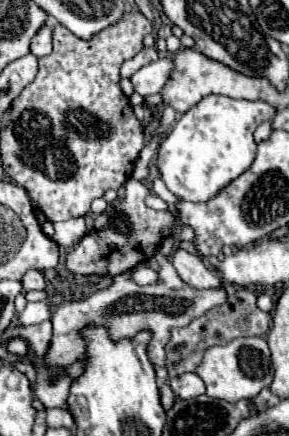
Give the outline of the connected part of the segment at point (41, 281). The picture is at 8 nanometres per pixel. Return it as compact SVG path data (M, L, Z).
M32 269L32 271L28 271L28 273L24 275L22 285L24 285L24 291L32 291L32 289L46 289L46 277L44 277L40 271Z

